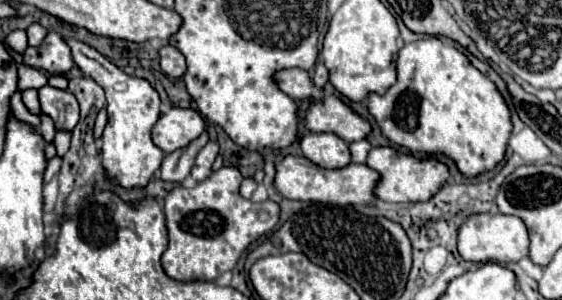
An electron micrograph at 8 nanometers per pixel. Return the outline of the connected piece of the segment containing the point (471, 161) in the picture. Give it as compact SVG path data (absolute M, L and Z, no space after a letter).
M437 37L405 43L397 59L395 85L381 97L371 93L367 101L383 137L413 155L447 155L465 177L491 171L505 159L513 123L503 95L461 51Z

